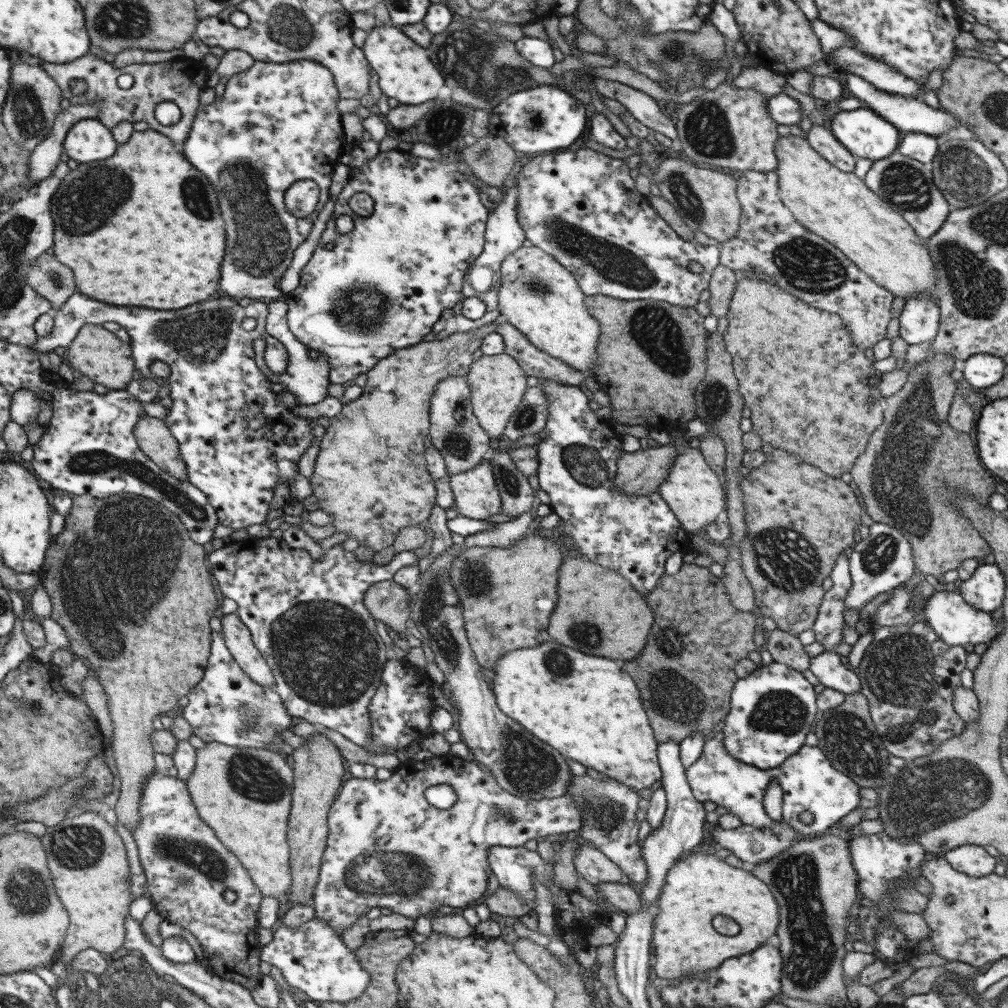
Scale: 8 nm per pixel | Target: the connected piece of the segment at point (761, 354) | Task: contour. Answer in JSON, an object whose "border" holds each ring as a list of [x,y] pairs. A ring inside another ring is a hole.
{"border":[[[744,277],[735,283],[728,306],[728,313],[725,317],[728,320],[728,328],[722,333],[722,339],[725,343],[726,351],[732,358],[732,368],[734,375],[737,377],[738,391],[745,402],[745,414],[749,416],[752,424],[750,430],[757,434],[764,441],[764,444],[767,443],[774,449],[781,449],[794,454],[801,461],[819,469],[820,472],[828,476],[839,477],[842,474],[848,474],[855,460],[866,447],[866,442],[871,433],[881,424],[882,412],[886,402],[878,389],[881,373],[872,367],[872,362],[865,358],[863,351],[852,343],[851,337],[841,322],[839,315],[817,310],[805,304],[802,300],[791,296],[791,294],[772,282]]]}

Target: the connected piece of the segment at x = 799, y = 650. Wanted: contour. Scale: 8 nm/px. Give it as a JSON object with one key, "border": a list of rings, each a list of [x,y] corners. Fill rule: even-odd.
{"border":[[[774,629],[768,632],[762,647],[772,658],[772,662],[784,664],[785,668],[801,673],[809,666],[809,657],[800,643],[798,635]]]}

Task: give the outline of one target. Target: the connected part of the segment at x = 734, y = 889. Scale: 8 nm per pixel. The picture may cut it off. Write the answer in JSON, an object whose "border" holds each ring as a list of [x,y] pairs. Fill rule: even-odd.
{"border":[[[694,850],[679,859],[665,875],[657,899],[659,913],[652,924],[654,948],[651,973],[658,981],[676,984],[685,977],[697,977],[719,969],[725,958],[747,954],[763,944],[777,928],[777,904],[761,880],[747,870],[727,865],[708,852]],[[715,914],[725,914],[739,926],[739,934],[721,936],[711,928]]]}

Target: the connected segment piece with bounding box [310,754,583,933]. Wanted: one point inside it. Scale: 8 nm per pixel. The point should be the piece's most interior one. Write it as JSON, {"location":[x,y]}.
{"location":[386,847]}

